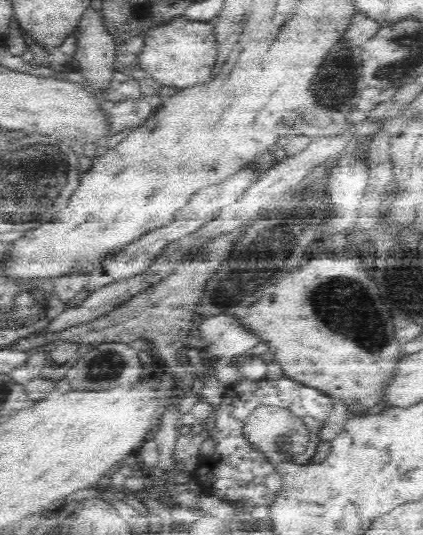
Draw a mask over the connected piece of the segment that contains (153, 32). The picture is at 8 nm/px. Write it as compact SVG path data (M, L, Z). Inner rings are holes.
M183 17L173 19L169 24L151 29L143 42L144 47L139 55L140 64L151 76L162 85L178 89L203 84L212 78L219 41L216 40L216 25L213 22L193 22Z

